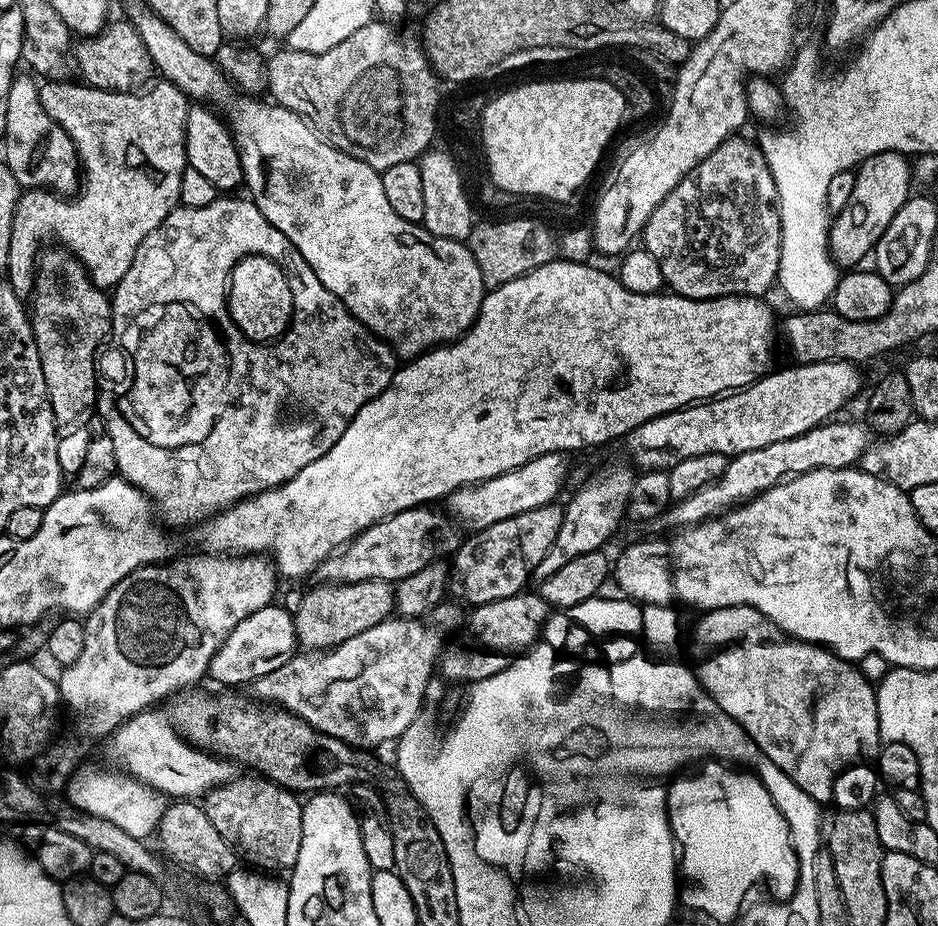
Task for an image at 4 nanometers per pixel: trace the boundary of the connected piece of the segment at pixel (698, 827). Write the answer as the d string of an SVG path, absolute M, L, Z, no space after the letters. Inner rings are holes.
M712 758L697 768L700 769L689 776L677 775L667 785L666 799L678 854L716 854L716 862L720 862L720 870L716 870L720 884L716 884L716 892L708 892L706 906L712 910L743 909L748 891L759 880L765 880L772 887L777 901L786 902L796 892L800 863L788 823L782 818L774 798L770 798L757 776L731 763Z

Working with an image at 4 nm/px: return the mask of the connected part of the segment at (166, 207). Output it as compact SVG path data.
M71 79L41 83L40 101L46 114L50 114L53 125L74 142L79 163L82 165L80 197L77 200L68 200L72 198L61 198L44 190L34 190L29 193L30 213L26 218L17 216L12 223L10 258L6 269L7 283L11 284L12 289L21 298L28 298L33 294L38 253L41 251L40 243L43 240L56 240L52 242L68 249L79 258L97 288L115 289L126 274L126 270L130 270L130 262L134 262L134 254L138 254L138 246L149 231L144 226L123 228L124 220L132 220L135 216L163 218L169 216L172 209L180 204L182 174L186 167L184 127L190 107L189 97L167 82L153 83L139 94L107 92L101 88L90 88L83 82L72 83Z

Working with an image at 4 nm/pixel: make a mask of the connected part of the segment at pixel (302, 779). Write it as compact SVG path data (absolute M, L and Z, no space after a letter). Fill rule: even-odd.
M200 691L183 693L173 701L175 704L168 710L168 717L176 733L188 744L212 756L254 768L258 771L255 773L281 788L297 794L342 790L353 784L367 783L368 776L378 770L373 753L330 738L281 708L246 704L234 694Z

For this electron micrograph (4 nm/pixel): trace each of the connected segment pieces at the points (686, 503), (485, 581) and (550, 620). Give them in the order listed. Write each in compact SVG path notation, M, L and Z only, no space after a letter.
M825 422L801 436L786 438L782 442L770 442L770 446L762 446L762 450L750 450L746 454L731 457L726 470L714 483L702 486L702 490L690 494L684 500L675 501L660 517L659 527L672 528L668 530L691 528L703 520L721 516L724 512L735 508L737 504L745 504L776 484L794 476L801 476L803 472L819 468L853 467L866 447L865 429L859 423L858 425L832 423L836 422Z
M553 502L546 506L538 506L538 510L526 510L526 514L506 518L506 522L494 522L494 526L486 526L486 530L468 538L472 540L465 539L450 560L451 595L456 595L457 601L465 600L468 606L475 606L486 602L498 602L502 598L510 598L514 594L525 591L527 584L524 583L528 579L530 581L533 579L538 562L542 562L550 546L554 546L554 538L558 538L558 530L563 521L563 507Z
M591 596L586 602L578 602L578 606L549 611L542 633L543 643L577 662L616 664L637 655L636 643L641 643L644 631L644 608L635 600L616 596Z

